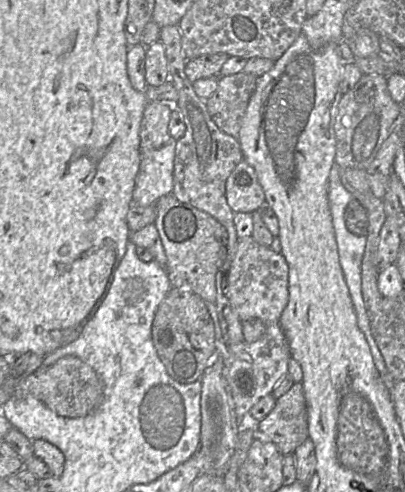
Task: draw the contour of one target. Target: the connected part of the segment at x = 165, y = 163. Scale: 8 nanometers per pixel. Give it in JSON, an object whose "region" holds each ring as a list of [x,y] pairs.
{"region":[[[175,140],[157,150],[141,151],[141,163],[133,191],[133,204],[154,205],[163,196],[172,195]]]}

